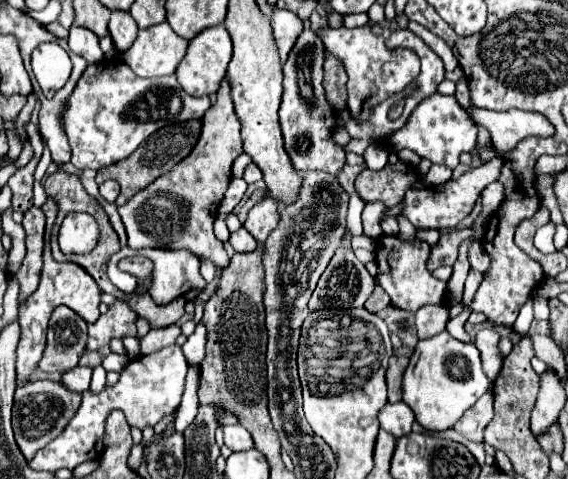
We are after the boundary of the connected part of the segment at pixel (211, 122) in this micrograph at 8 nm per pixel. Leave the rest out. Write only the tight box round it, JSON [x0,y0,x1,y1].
[119,80,243,268]

